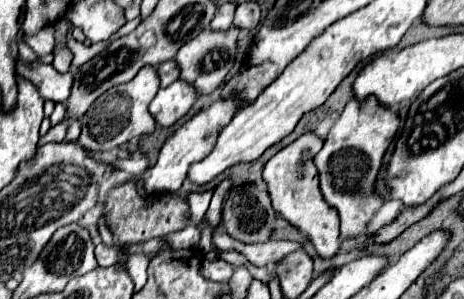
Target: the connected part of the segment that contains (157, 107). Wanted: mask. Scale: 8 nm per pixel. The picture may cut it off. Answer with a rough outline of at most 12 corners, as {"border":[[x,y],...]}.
{"border":[[187,80],[157,92],[149,112],[159,126],[187,114],[201,92]]}

